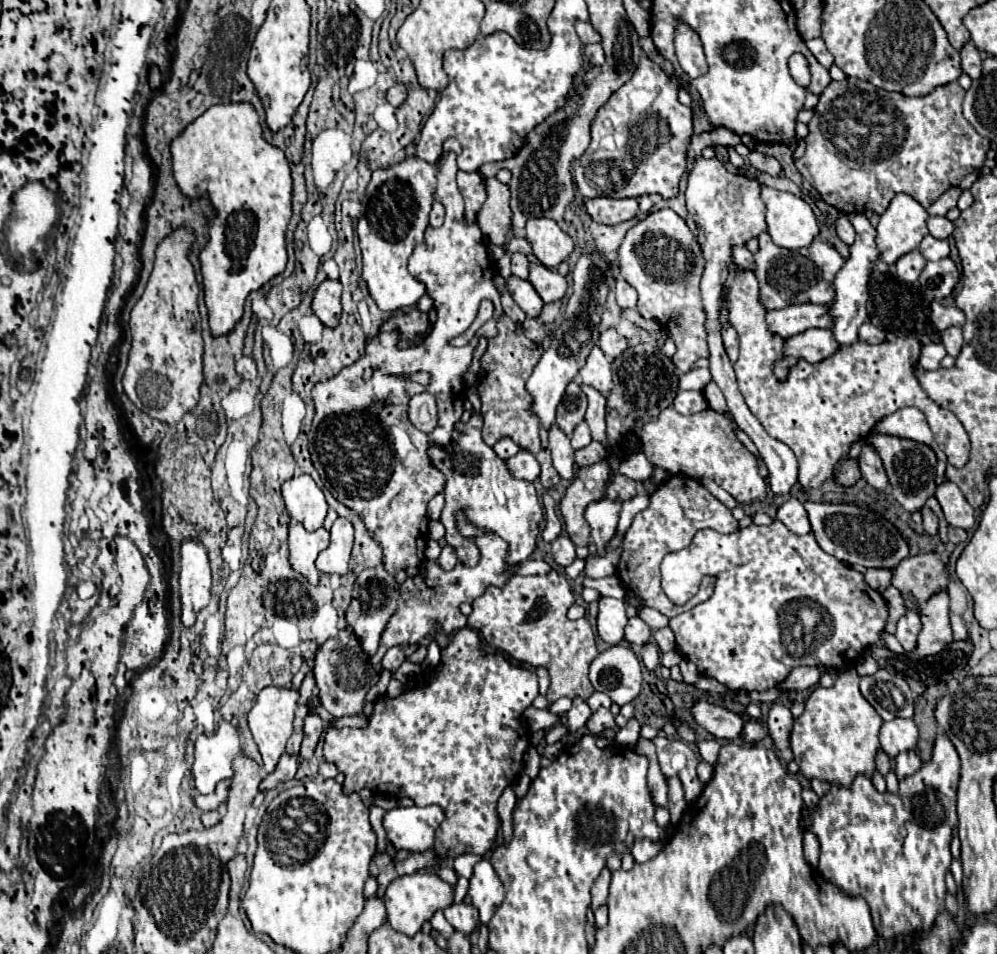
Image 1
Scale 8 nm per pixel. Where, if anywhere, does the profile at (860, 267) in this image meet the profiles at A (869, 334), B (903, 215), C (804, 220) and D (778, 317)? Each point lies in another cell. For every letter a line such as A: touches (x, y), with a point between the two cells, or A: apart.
A: touches (858, 329)
B: touches (874, 242)
C: apart
D: touches (826, 316)

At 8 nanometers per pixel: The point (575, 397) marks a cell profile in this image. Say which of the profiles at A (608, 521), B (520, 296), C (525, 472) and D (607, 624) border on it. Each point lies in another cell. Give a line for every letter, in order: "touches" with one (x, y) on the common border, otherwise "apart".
A: apart
B: apart
C: apart
D: apart

